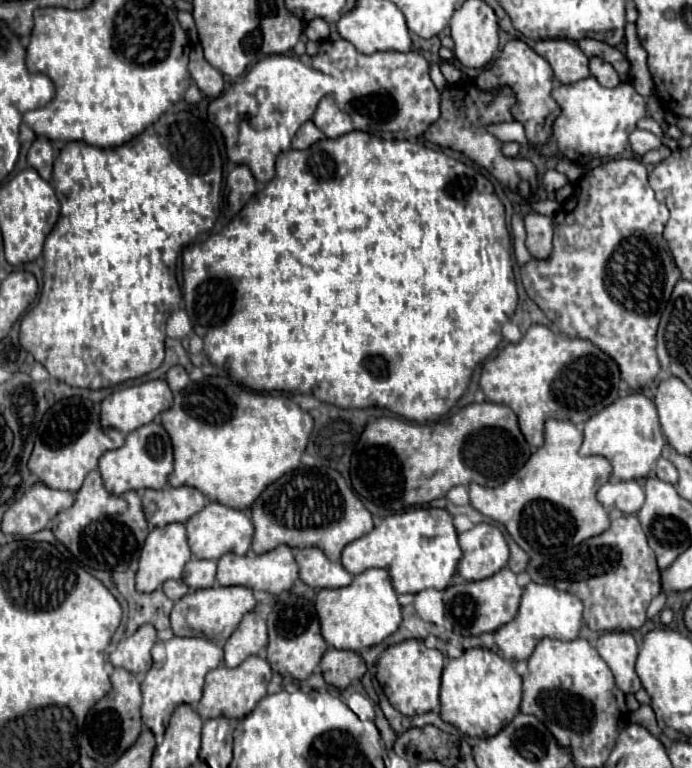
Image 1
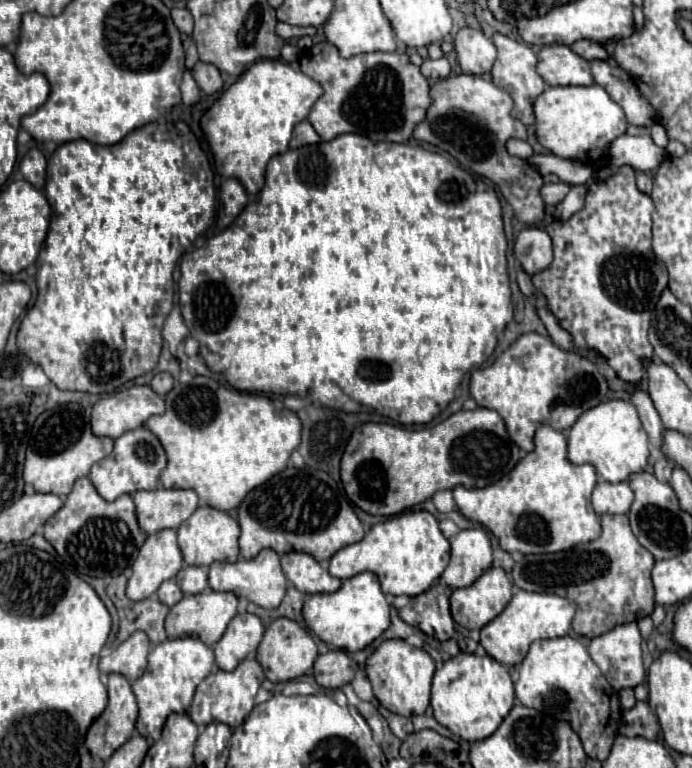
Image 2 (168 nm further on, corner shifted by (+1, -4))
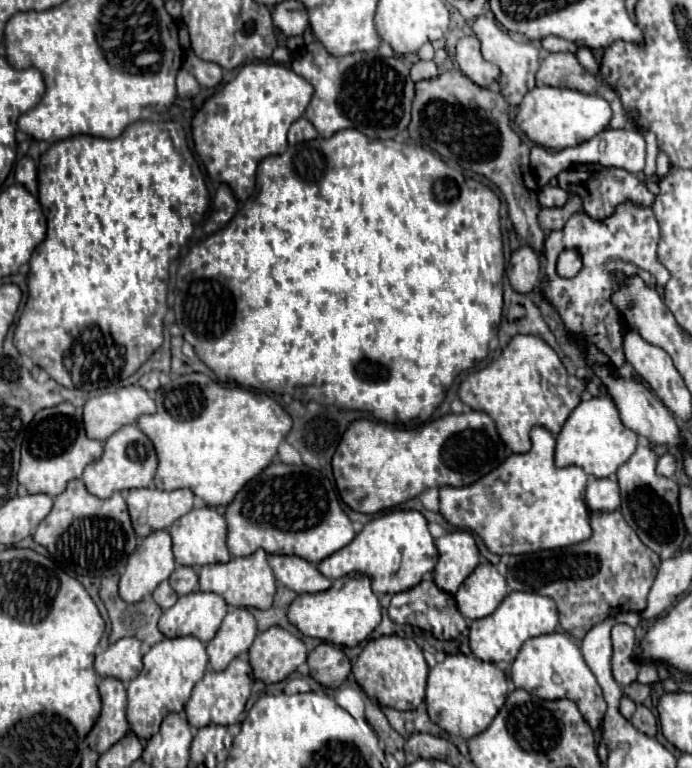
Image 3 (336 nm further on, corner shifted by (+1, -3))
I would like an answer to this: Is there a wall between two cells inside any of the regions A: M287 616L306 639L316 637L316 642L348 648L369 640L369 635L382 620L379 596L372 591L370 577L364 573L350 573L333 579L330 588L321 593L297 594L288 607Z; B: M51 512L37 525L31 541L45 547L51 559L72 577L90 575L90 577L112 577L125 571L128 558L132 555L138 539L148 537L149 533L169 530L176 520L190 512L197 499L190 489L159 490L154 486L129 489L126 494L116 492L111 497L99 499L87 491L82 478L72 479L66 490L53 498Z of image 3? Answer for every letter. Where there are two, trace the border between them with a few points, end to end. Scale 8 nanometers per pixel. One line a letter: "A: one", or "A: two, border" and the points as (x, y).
A: one
B: two, border (125, 495), (125, 505), (131, 527), (138, 538)

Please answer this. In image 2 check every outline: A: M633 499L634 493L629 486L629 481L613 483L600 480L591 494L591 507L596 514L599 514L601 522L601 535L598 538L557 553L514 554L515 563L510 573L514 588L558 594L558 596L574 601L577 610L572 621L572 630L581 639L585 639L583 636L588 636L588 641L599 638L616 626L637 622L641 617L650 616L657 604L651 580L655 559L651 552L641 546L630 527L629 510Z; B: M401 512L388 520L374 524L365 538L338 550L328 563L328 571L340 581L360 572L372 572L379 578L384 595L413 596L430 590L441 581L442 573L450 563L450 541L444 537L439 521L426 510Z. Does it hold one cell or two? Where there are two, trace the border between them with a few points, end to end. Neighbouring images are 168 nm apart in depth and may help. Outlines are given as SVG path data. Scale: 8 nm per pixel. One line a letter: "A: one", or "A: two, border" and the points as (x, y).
A: two, border (628, 515), (603, 513), (600, 516)
B: one

